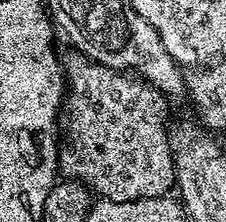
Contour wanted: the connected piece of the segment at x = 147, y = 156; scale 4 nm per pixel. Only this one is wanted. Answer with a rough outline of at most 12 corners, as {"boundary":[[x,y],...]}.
{"boundary":[[63,55],[58,170],[110,202],[176,185],[165,95]]}

